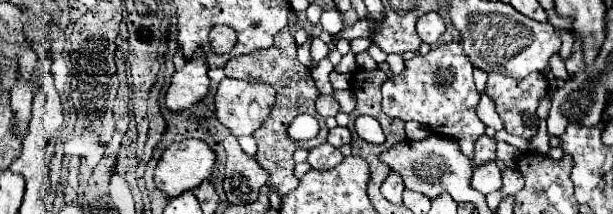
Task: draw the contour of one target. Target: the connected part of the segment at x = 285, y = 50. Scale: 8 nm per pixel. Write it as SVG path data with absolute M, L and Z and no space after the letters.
M285 29L275 35L273 45L267 51L259 51L259 55L249 55L247 59L231 59L225 65L225 75L227 77L245 79L245 73L253 73L253 77L259 83L269 83L271 87L275 87L275 93L277 93L269 117L263 121L259 131L255 131L253 137L255 137L257 147L259 147L259 155L257 155L259 165L269 173L269 183L275 185L281 195L285 195L287 191L293 191L299 185L299 179L293 175L293 167L295 167L293 153L301 145L287 137L287 127L291 125L291 121L301 113L313 115L319 121L320 131L318 136L314 140L309 140L308 145L303 145L305 149L312 149L327 140L329 129L325 127L325 119L315 113L315 99L317 99L319 91L315 87L311 71L297 59L297 45L295 45L293 35Z

